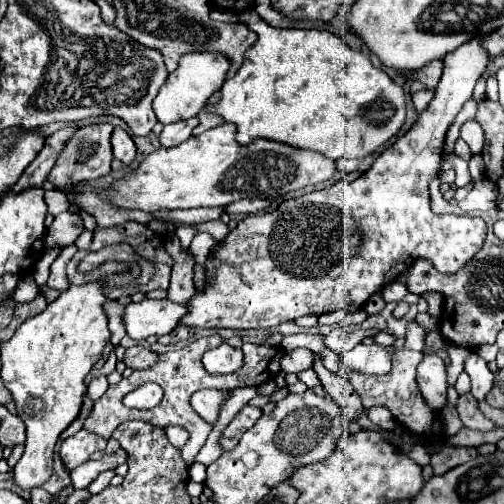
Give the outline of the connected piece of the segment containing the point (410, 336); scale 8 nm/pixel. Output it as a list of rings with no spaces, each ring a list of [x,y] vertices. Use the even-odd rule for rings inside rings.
[[[412,319],[412,321],[408,323],[408,327],[406,327],[406,343],[404,343],[404,347],[406,347],[406,349],[412,349],[412,351],[422,351],[426,333],[428,333],[428,331],[426,331],[416,319]]]

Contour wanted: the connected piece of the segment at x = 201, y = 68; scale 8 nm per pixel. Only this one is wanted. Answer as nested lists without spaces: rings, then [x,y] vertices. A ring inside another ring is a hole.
[[[186,53],[180,59],[178,71],[170,73],[166,85],[160,89],[158,97],[154,99],[154,113],[156,113],[158,121],[168,125],[168,123],[186,121],[186,119],[198,115],[198,111],[204,107],[206,99],[214,93],[214,89],[222,87],[228,67],[230,67],[230,61],[222,55],[216,55],[216,53]]]

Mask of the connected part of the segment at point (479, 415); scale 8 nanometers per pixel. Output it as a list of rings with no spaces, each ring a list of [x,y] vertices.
[[[471,393],[459,396],[456,409],[463,425],[468,428],[484,432],[495,428],[495,424],[478,409],[478,401]]]

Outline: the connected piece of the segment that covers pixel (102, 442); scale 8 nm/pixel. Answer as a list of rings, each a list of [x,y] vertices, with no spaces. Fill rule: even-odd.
[[[82,429],[76,435],[62,441],[60,457],[66,465],[66,469],[72,471],[74,467],[88,461],[94,451],[102,451],[106,447],[106,443],[108,441],[104,437],[98,437],[96,433],[86,433],[86,429]]]

